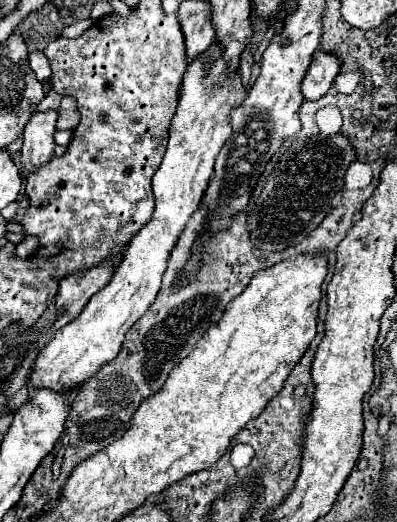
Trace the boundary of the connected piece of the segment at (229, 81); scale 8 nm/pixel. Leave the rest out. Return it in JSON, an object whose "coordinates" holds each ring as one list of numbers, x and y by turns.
{"coordinates":[[214,41,188,65,178,111,170,125,168,149,162,165,152,177,152,191,156,197,154,215,130,241,112,281,100,289,100,293,94,293,84,311,64,329,58,329,50,343,40,351,28,373,28,399,32,399,40,389,72,391,92,379,102,365,110,363,118,355,128,329,154,303,170,251,182,235,190,215,198,209,210,175,214,173,216,155,232,135,230,109,240,105,248,95,240,73,228,69,222,53,224,47]]}

